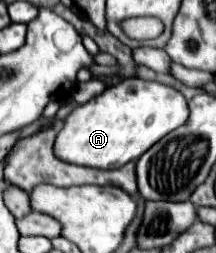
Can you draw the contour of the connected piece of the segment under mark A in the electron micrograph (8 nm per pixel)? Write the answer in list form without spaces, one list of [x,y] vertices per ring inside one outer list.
[[[140,77],[122,79],[86,105],[78,105],[58,133],[54,153],[58,159],[94,169],[118,169],[144,155],[164,135],[186,123],[190,115],[186,97],[164,83]]]

